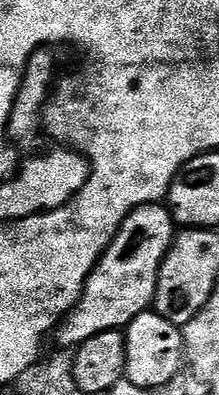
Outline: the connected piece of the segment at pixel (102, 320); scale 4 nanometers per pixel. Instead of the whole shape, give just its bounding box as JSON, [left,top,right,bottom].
[58,202,178,350]

